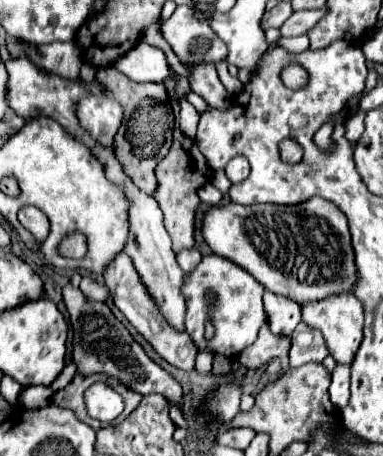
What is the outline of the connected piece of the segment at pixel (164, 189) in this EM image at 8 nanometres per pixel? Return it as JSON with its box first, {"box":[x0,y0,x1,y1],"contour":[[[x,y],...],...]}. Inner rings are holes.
{"box":[155,129,211,253],"contour":[[[175,129],[173,133],[173,143],[169,153],[159,161],[155,175],[157,175],[157,193],[155,199],[163,211],[165,217],[165,229],[173,241],[173,251],[179,253],[181,249],[191,249],[193,247],[193,217],[195,217],[195,209],[199,205],[199,197],[197,197],[197,189],[207,183],[211,171],[207,167],[205,157],[199,153],[195,141],[187,141],[185,145],[183,133],[179,129]]]}

